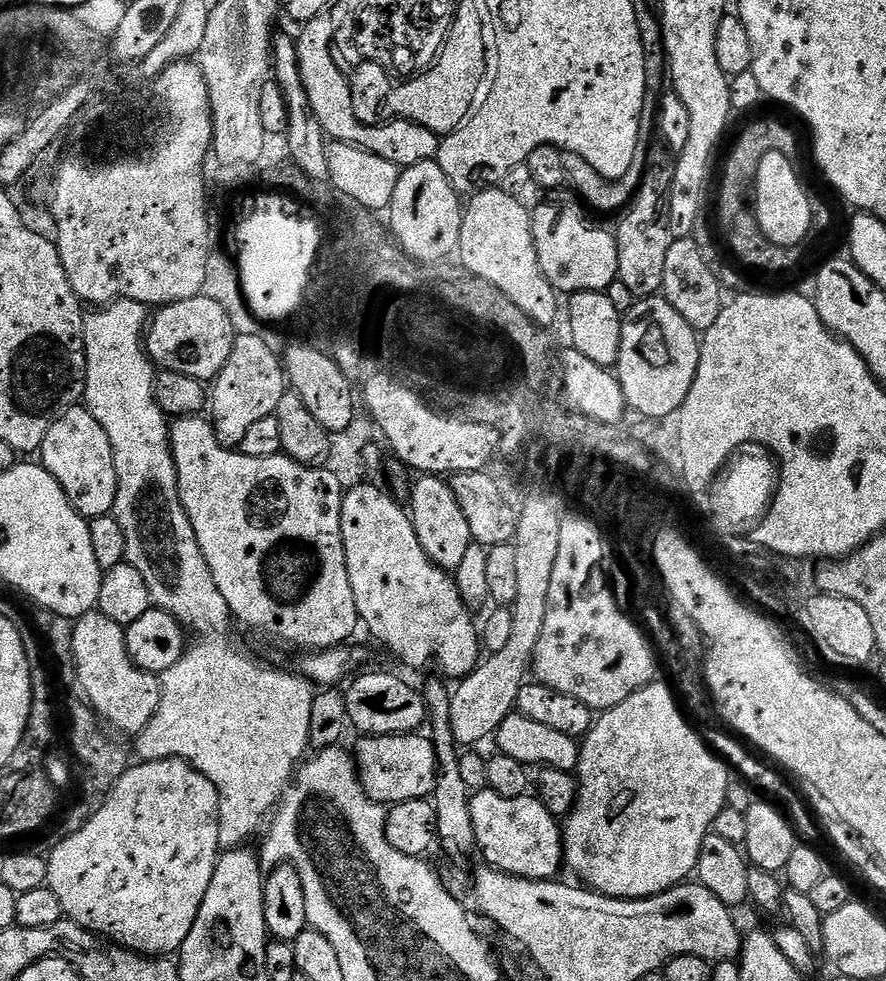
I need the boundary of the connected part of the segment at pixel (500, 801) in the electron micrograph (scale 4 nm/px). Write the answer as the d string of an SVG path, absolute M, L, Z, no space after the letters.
M491 790L477 791L475 795L471 797L472 816L473 816L473 828L474 834L477 835L477 846L479 848L479 855L485 856L487 863L491 867L496 868L499 872L508 872L512 876L518 876L522 880L550 880L559 877L562 861L564 859L564 837L562 835L561 825L558 823L557 817L550 814L550 810L543 802L535 795L529 794L527 796L519 796L518 798L502 798L498 793Z

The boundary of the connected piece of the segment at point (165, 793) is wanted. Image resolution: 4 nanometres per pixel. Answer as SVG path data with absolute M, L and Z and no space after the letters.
M179 758L174 760L146 760L136 762L121 776L121 780L112 788L106 804L83 826L76 834L67 834L64 841L53 850L52 856L47 857L48 883L47 887L58 894L58 900L62 902L65 917L81 924L89 932L107 938L113 944L119 944L122 948L129 948L131 952L139 952L153 958L163 957L165 954L179 953L180 948L186 942L194 922L198 918L198 910L206 898L206 890L210 890L210 878L214 878L216 862L222 852L220 842L220 795L197 768L192 767L186 760Z

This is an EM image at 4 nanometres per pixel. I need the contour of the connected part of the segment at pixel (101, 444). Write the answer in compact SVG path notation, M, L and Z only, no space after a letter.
M77 406L70 408L59 416L57 420L53 420L46 438L39 446L38 456L48 472L54 474L64 492L67 493L68 501L78 509L81 516L85 518L107 516L115 509L116 495L120 489L120 479L116 473L116 463L114 462L110 438L87 407Z

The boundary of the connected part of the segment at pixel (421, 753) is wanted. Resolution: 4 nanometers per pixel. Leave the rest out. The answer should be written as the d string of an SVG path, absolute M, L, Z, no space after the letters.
M424 734L364 736L357 742L354 759L360 785L377 804L391 806L433 795L437 774L435 747L427 735L420 735Z

